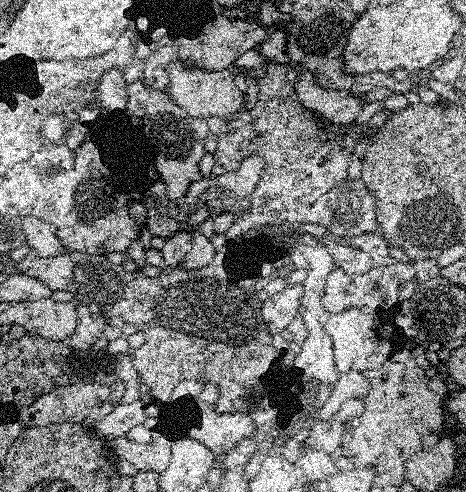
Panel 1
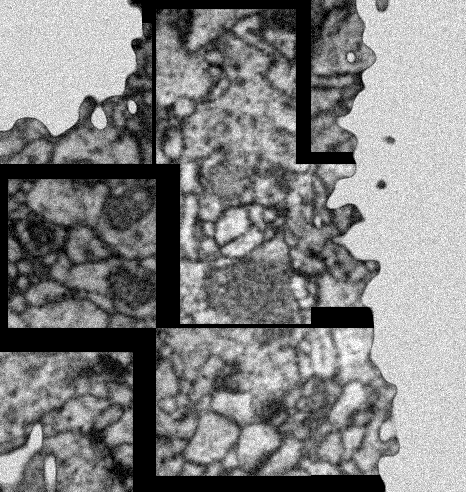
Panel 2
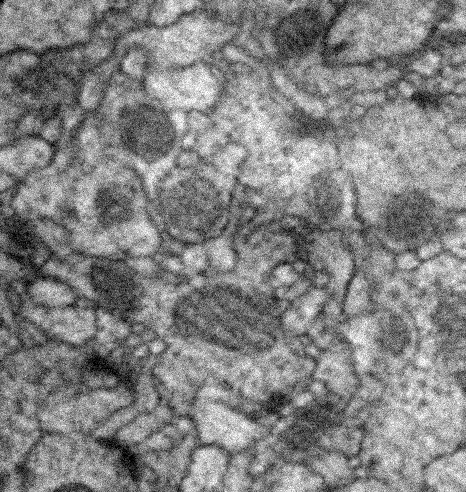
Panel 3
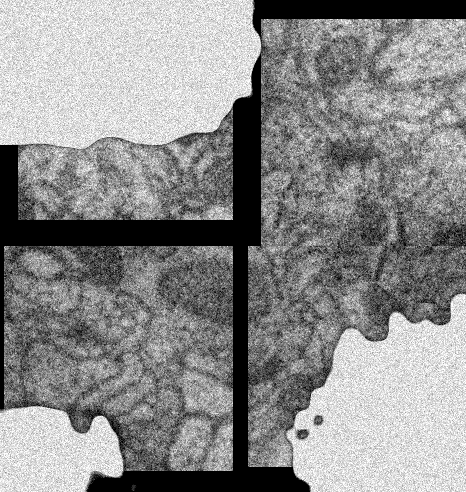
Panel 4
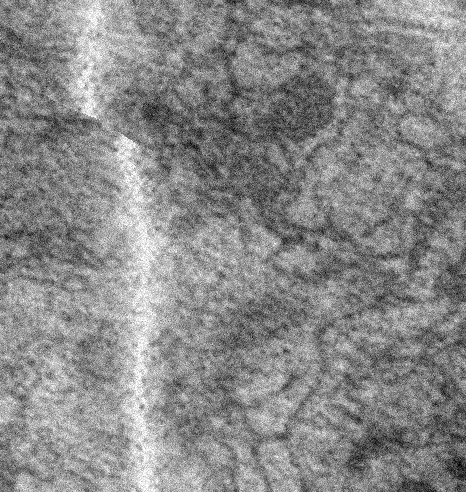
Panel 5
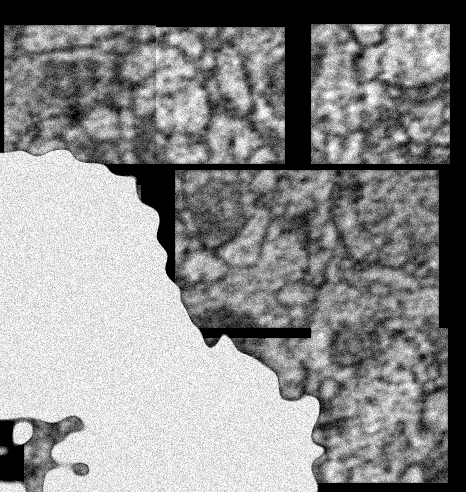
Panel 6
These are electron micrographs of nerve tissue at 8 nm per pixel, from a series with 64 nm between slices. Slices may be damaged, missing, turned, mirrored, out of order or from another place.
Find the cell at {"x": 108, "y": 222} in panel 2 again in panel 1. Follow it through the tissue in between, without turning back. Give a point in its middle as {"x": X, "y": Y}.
{"x": 70, "y": 181}

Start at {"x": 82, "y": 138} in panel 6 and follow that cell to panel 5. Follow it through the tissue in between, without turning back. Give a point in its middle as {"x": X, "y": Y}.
{"x": 393, "y": 102}

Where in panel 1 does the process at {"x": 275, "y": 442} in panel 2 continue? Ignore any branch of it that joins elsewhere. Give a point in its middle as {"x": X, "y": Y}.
{"x": 220, "y": 432}

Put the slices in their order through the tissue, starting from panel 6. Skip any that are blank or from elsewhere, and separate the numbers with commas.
6, 5, 4, 3, 1, 2

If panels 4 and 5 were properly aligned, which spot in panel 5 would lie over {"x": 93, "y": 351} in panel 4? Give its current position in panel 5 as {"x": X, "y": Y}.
{"x": 376, "y": 374}

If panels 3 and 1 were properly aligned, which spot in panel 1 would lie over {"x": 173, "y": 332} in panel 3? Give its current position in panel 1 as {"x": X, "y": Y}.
{"x": 152, "y": 325}

